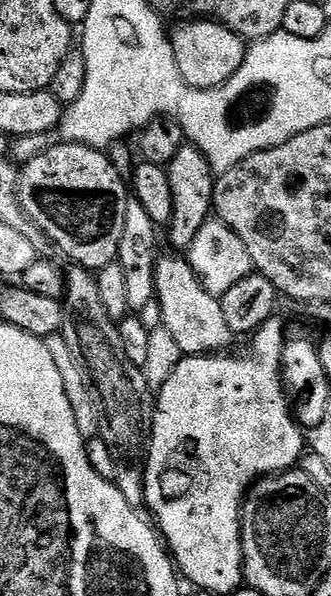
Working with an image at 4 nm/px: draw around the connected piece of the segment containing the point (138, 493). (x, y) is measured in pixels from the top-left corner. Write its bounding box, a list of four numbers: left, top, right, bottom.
[62,265,156,508]

